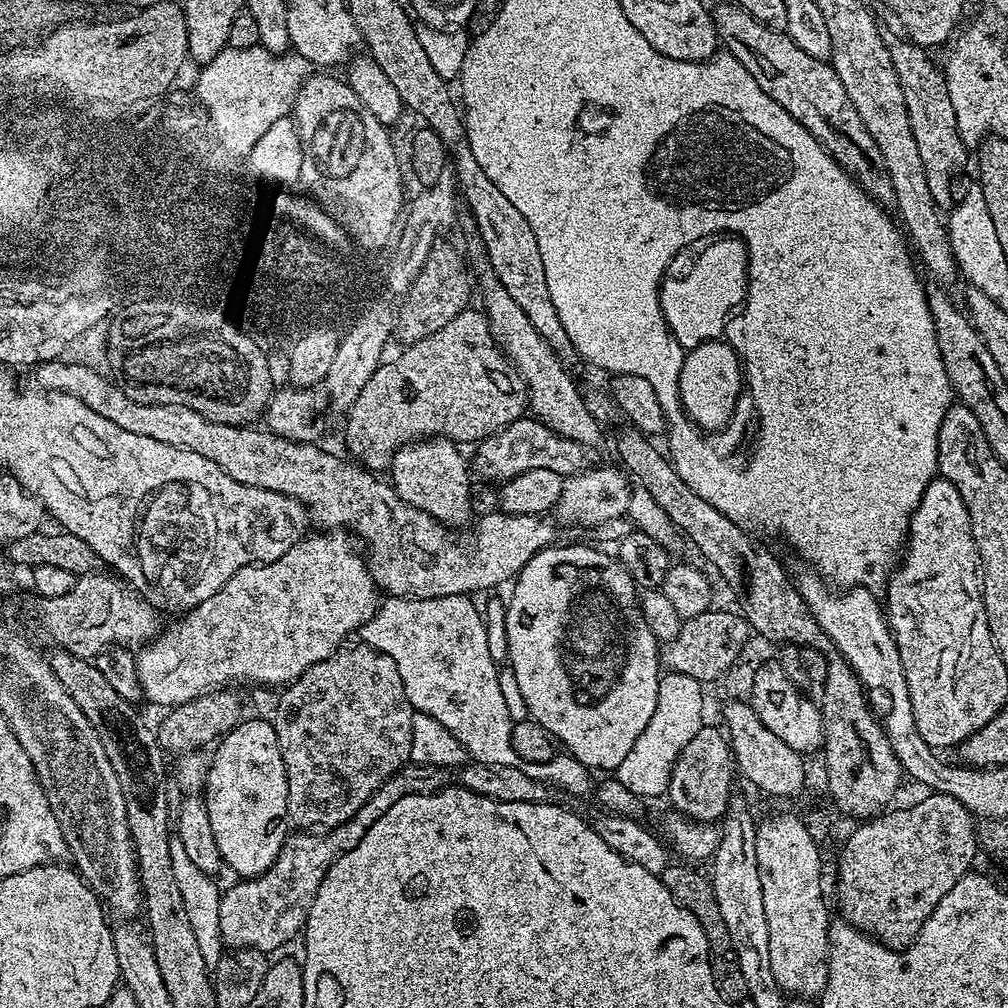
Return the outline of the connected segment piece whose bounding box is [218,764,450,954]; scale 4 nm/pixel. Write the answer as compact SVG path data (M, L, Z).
M418 764L415 766L405 766L400 769L399 772L394 773L390 779L386 782L382 782L382 786L378 791L372 795L367 802L362 806L360 810L358 810L358 814L354 814L351 816L347 823L339 824L336 828L329 828L324 831L316 831L316 830L296 830L291 834L285 836L284 844L280 847L280 852L274 858L274 862L268 869L262 873L260 876L250 876L247 878L237 879L235 882L237 884L232 884L229 888L225 887L223 889L222 895L220 897L220 909L218 910L218 922L220 923L220 938L224 941L225 945L229 949L234 948L257 948L258 950L262 950L265 954L272 954L272 951L275 948L280 948L283 946L287 940L297 939L298 933L303 929L304 919L308 916L308 911L310 910L310 906L314 902L314 894L318 894L318 886L322 886L322 878L325 874L330 870L330 866L333 862L336 861L336 857L341 856L342 853L347 852L349 848L353 848L354 846L358 846L358 842L362 838L362 834L366 834L366 830L370 830L370 826L374 822L378 822L378 818L382 818L382 814L386 814L386 810L390 810L390 806L394 806L394 802L398 802L398 798L406 798L410 794L414 794L415 792L439 792L441 788L449 787L450 780L448 780L448 776L450 776L449 769L439 768L438 766L430 766L429 764Z

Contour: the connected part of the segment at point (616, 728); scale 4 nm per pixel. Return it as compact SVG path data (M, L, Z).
M564 544L561 548L559 546L543 548L538 554L534 554L516 575L511 588L512 593L506 596L504 609L504 626L508 643L507 663L512 664L512 676L516 679L516 688L520 691L525 706L528 707L527 715L539 722L563 747L565 744L568 747L565 748L567 755L578 758L578 762L582 762L587 768L593 770L601 768L604 774L611 773L620 765L622 758L630 754L634 742L638 742L638 734L646 730L646 722L650 722L650 717L654 714L662 675L658 641L650 626L646 626L644 616L640 612L638 587L635 581L615 555L607 556L606 553L599 552L588 544Z

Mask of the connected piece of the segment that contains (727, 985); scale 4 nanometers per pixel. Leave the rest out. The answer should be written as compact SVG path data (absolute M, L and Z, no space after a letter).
M669 862L666 870L660 872L660 881L666 886L666 890L670 890L670 894L674 894L674 898L682 906L686 906L686 910L690 910L690 914L694 914L694 918L698 918L698 926L702 926L702 930L706 934L708 955L712 962L712 973L716 975L717 981L719 981L722 998L726 998L732 1005L736 1006L747 997L748 991L744 985L740 967L736 965L736 955L732 953L730 934L726 931L726 921L723 920L722 913L718 910L718 898L714 898L712 881L705 873L703 876L696 869L699 867L688 862L679 863Z

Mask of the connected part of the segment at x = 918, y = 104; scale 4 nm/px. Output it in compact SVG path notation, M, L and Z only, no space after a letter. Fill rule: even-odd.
M907 38L891 41L888 44L890 62L894 62L894 70L898 74L898 82L902 86L902 98L906 98L906 114L910 114L910 130L914 130L914 142L918 144L918 155L922 158L922 170L926 170L926 186L930 186L930 194L937 208L948 210L953 207L952 175L967 162L969 149L964 147L958 134L958 118L954 118L954 105L950 102L950 90L946 90L946 78L943 71L931 60L929 53L912 43Z

